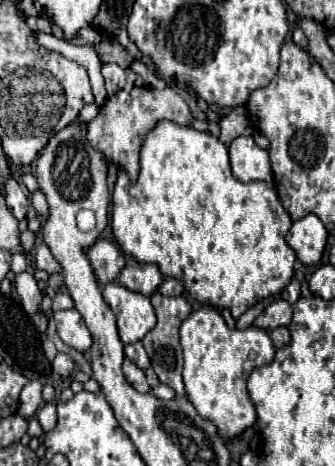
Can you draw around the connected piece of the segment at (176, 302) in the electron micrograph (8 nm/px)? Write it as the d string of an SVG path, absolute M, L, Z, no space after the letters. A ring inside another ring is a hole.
M161 293L151 295L151 303L155 307L157 325L141 339L143 347L145 347L145 351L147 351L147 355L151 359L151 367L155 369L159 381L173 387L179 397L185 397L187 393L185 393L183 379L181 379L183 355L181 355L181 345L179 345L179 325L191 313L191 305L187 303L185 297L167 297L167 295L161 295Z

